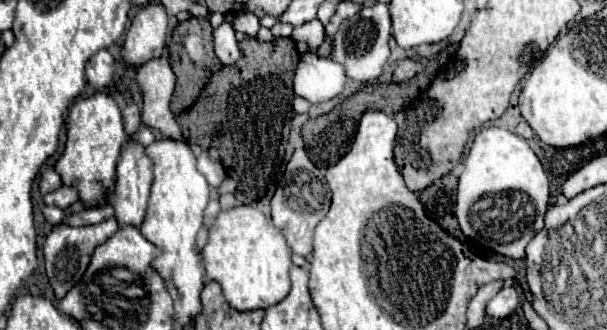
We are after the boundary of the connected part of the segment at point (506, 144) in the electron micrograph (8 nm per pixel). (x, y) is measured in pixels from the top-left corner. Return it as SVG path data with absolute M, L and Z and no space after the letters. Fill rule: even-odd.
M499 127L481 129L469 147L463 173L459 175L455 215L463 235L499 255L523 259L527 243L543 229L547 203L549 179L527 141ZM511 191L519 191L519 197L505 197Z

